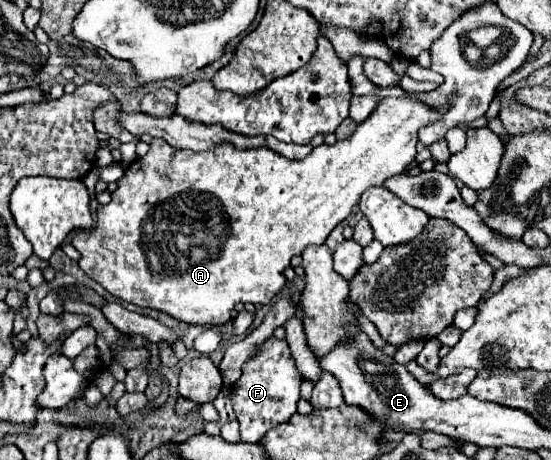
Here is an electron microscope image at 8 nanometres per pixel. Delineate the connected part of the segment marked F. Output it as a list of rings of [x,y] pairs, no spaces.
[[[271,337],[261,347],[259,355],[243,365],[243,375],[231,389],[233,409],[241,425],[241,439],[245,443],[259,443],[269,429],[277,427],[279,423],[285,423],[297,411],[295,405],[299,401],[301,383],[303,383],[303,375],[295,365],[287,341],[279,341]]]

